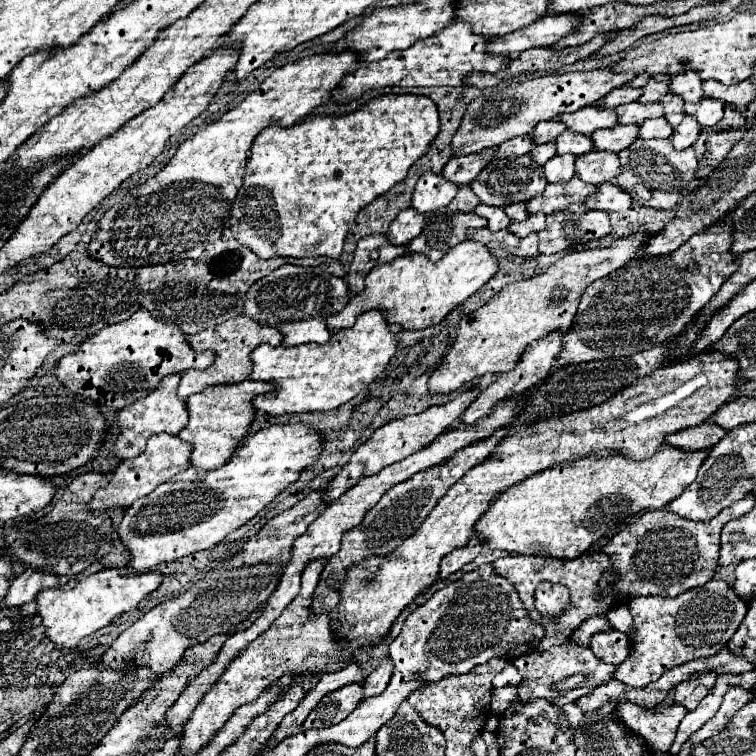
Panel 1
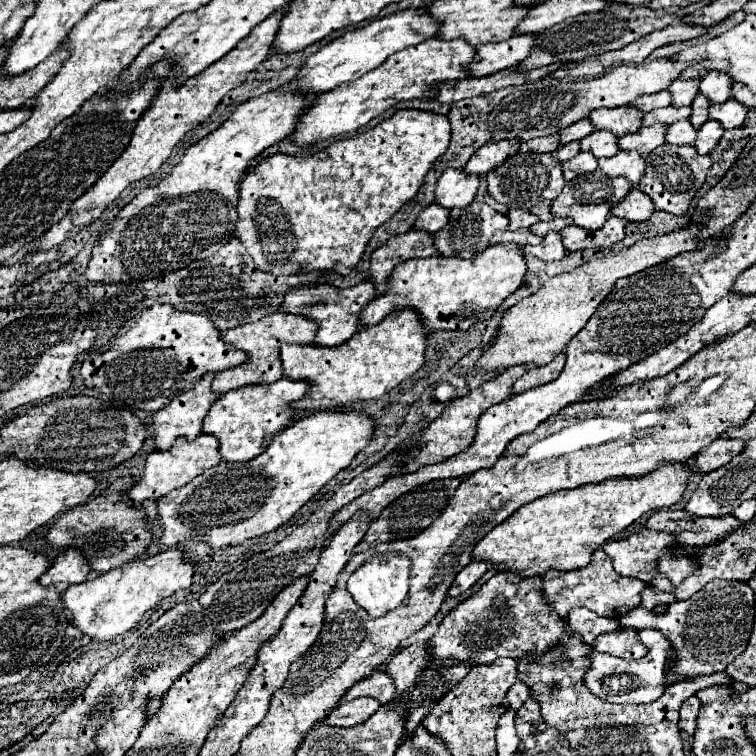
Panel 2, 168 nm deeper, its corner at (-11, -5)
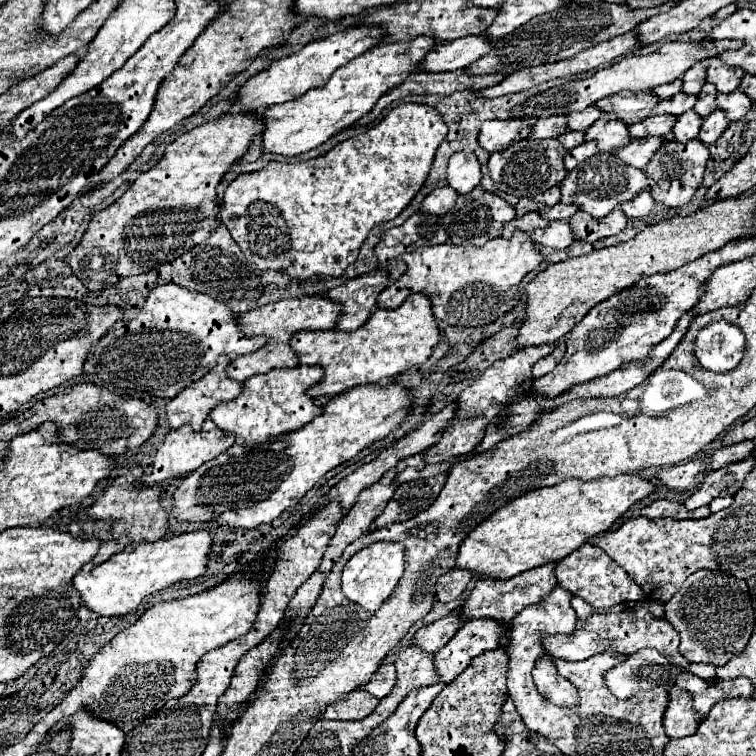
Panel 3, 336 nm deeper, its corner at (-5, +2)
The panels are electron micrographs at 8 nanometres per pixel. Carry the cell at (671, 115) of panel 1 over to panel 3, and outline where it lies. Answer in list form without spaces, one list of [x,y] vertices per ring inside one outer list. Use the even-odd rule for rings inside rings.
[[[708,82],[704,84],[704,88],[698,94],[698,102],[696,102],[694,110],[700,118],[706,118],[710,112],[716,110],[716,90],[712,84],[708,84]]]

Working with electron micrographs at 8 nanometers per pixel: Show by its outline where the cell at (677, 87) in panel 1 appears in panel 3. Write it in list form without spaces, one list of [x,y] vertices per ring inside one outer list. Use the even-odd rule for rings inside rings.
[[[712,58],[708,64],[708,82],[718,88],[718,92],[734,92],[740,86],[744,72],[738,66],[726,66],[718,58]]]

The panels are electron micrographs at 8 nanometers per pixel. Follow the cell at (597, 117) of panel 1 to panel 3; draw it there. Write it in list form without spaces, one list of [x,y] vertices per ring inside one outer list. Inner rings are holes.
[[[638,92],[638,94],[614,94],[610,98],[602,98],[596,102],[596,108],[600,108],[604,114],[616,114],[622,118],[624,124],[642,122],[652,108],[656,106],[658,98],[652,92]]]

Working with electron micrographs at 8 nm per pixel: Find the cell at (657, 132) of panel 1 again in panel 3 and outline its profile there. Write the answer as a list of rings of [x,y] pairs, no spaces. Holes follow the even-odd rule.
[[[688,110],[682,116],[678,116],[676,126],[672,130],[676,142],[688,142],[688,140],[696,138],[700,132],[700,126],[702,126],[702,120],[694,110]]]

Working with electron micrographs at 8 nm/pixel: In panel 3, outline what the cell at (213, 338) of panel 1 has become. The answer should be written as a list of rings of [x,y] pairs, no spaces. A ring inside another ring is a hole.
[[[302,296],[302,298],[290,298],[290,300],[278,300],[274,304],[266,304],[262,308],[244,312],[242,316],[238,316],[238,328],[254,338],[254,336],[266,336],[268,342],[256,350],[254,354],[248,356],[240,356],[236,360],[230,362],[230,366],[226,368],[226,374],[230,380],[236,382],[244,382],[246,378],[250,378],[252,374],[262,374],[274,368],[294,368],[298,366],[296,354],[292,352],[288,340],[294,332],[298,330],[330,330],[334,326],[334,322],[338,320],[338,306],[334,306],[334,302],[322,298],[322,296]]]

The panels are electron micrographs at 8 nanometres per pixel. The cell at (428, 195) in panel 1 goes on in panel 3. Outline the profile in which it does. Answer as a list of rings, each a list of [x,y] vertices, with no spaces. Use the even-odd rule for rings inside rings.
[[[458,152],[448,160],[448,186],[458,194],[468,194],[482,178],[480,162],[474,152]]]

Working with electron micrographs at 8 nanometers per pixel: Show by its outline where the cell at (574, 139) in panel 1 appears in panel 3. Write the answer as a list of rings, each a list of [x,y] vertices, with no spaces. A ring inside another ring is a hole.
[[[602,116],[586,130],[586,140],[594,140],[600,152],[622,148],[630,142],[626,124],[616,116]]]

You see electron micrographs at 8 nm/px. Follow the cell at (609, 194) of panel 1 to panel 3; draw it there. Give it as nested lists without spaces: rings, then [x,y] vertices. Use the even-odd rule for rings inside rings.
[[[642,190],[634,200],[628,200],[620,206],[628,218],[644,218],[654,208],[654,200],[648,190]]]

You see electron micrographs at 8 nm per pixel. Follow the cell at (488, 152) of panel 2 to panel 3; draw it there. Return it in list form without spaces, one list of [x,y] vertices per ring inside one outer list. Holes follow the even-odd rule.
[[[490,120],[484,122],[478,134],[478,144],[486,152],[500,152],[530,134],[530,126],[522,120]]]

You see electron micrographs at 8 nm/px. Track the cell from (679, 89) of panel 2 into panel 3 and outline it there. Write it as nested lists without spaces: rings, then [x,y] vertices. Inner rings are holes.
[[[698,62],[690,70],[686,70],[684,76],[682,76],[682,82],[684,82],[682,84],[682,92],[686,92],[686,94],[698,94],[700,88],[704,86],[704,82],[706,82],[706,64]]]

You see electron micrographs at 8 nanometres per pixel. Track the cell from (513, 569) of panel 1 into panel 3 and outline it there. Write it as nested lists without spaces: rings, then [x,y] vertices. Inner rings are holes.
[[[584,544],[574,554],[566,556],[562,562],[558,562],[554,574],[556,574],[558,586],[566,588],[574,596],[584,598],[592,608],[598,608],[598,610],[612,608],[616,604],[624,604],[624,602],[640,602],[644,598],[644,592],[640,590],[640,586],[636,582],[632,582],[632,578],[620,566],[616,566],[608,558],[608,554],[604,550],[600,550],[598,546]]]

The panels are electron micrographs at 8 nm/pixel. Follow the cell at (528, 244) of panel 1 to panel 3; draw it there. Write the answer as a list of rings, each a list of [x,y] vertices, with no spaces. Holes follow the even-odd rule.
[[[566,220],[550,222],[550,224],[542,230],[542,234],[540,234],[540,238],[538,238],[538,244],[550,246],[550,248],[554,248],[554,250],[564,250],[564,248],[570,246],[570,242],[574,242],[574,234],[572,234],[572,230],[570,230],[570,226],[568,226]]]

